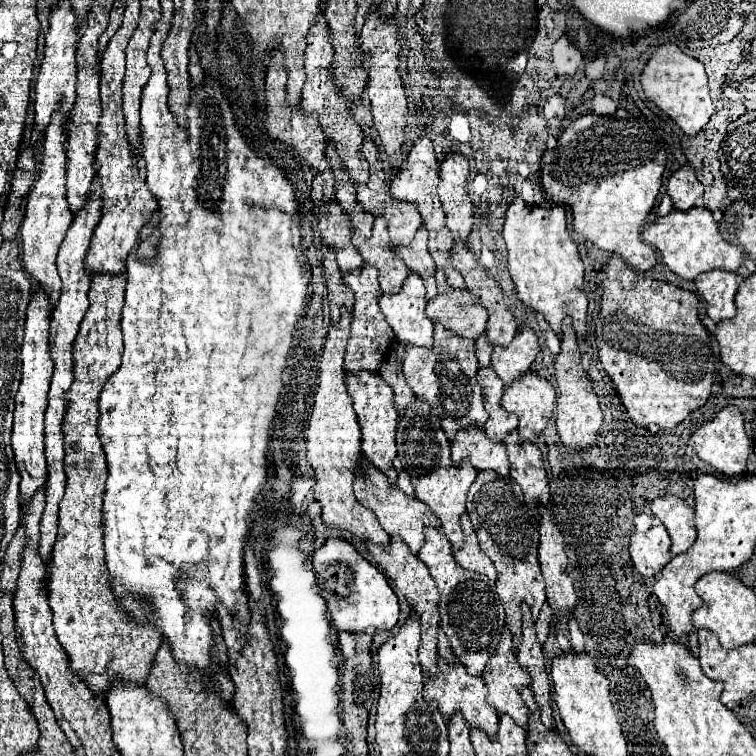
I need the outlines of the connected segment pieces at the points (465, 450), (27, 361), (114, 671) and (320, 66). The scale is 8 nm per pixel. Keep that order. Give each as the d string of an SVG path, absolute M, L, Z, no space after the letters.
M465 428L461 434L451 444L451 456L453 462L461 464L463 460L469 460L475 470L493 470L497 476L509 476L509 460L507 460L507 450L503 442L493 442L485 436L483 428Z
M39 290L27 308L25 342L21 348L23 378L19 384L19 392L15 396L15 420L11 434L11 446L21 476L19 494L23 508L27 508L27 504L33 500L33 494L37 494L37 490L41 490L47 482L47 462L43 454L43 414L47 408L47 392L53 374L53 360L49 356L49 320L51 320L49 302L45 300L45 294Z
M95 274L91 280L89 290L89 310L81 322L73 344L73 360L75 360L75 382L69 388L67 396L67 414L63 422L65 432L65 474L67 474L67 488L59 508L59 534L53 546L53 560L49 566L49 606L53 612L53 626L55 634L69 656L69 668L77 672L77 676L89 686L93 696L107 698L109 686L121 682L145 684L149 670L153 666L153 658L163 642L161 632L155 628L143 628L135 622L127 622L121 614L115 594L109 586L109 574L105 572L105 550L103 550L103 530L101 530L101 508L103 508L103 494L105 494L105 480L107 480L107 464L105 452L101 446L101 438L97 434L99 422L99 392L109 376L121 364L121 350L123 350L123 334L121 334L121 308L125 296L125 274L121 276L105 276Z
M319 14L317 22L309 34L309 42L307 42L307 50L305 50L305 74L307 74L307 78L305 78L305 86L303 86L303 94L301 94L301 110L305 110L305 116L317 116L325 138L329 138L335 144L339 158L345 162L345 168L349 172L351 182L355 182L359 186L359 184L369 182L369 164L365 162L365 158L361 154L363 132L355 124L353 112L349 112L349 108L343 100L343 94L337 90L331 74L327 72L327 66L331 64L333 54L335 52L331 46L329 30L327 30L327 20L323 14Z

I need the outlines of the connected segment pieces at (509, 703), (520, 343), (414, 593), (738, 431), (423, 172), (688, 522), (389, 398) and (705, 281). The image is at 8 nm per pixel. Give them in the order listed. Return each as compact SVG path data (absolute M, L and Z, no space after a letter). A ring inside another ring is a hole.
M503 630L501 642L489 658L483 680L487 684L487 702L497 710L497 714L509 714L517 726L529 726L529 710L521 700L521 688L527 688L531 678L525 670L521 670L517 656L511 648L511 634Z
M521 328L509 346L495 346L491 354L491 368L505 386L521 378L539 354L539 342L531 328Z
M391 538L391 548L385 550L381 546L367 546L373 560L377 562L377 566L383 568L385 574L389 574L389 578L393 580L395 588L407 598L411 610L415 614L419 614L419 622L421 622L421 648L419 648L419 660L421 660L421 668L423 672L431 678L433 674L439 672L439 654L437 654L437 632L439 632L439 612L437 612L437 602L439 602L439 594L437 594L437 586L435 580L429 576L427 566L421 564L421 560L417 556L413 556L409 552L409 548L405 546L405 542L401 542L401 538Z
M725 406L711 422L705 422L701 428L697 428L691 434L691 446L697 452L697 456L705 462L709 462L717 472L725 476L737 476L745 470L745 462L751 450L751 442L745 434L745 420L737 406Z
M423 136L413 144L413 148L409 152L409 158L407 158L407 164L395 174L395 178L391 182L391 196L417 206L417 210L423 216L423 226L429 230L429 252L435 260L435 266L443 270L449 286L453 286L455 290L465 290L465 282L463 282L461 274L447 260L449 254L451 254L453 236L445 228L445 220L443 220L445 214L441 204L439 204L439 196L437 196L437 180L439 180L439 162L435 158L435 148L433 148L431 140L427 136Z
M661 496L651 502L651 512L667 528L671 536L671 552L681 554L689 550L689 546L697 538L693 508L677 496Z
M361 372L359 376L347 376L345 382L349 388L349 396L353 398L355 414L361 424L363 454L375 468L379 468L389 478L389 484L395 484L397 470L393 468L393 458L397 456L397 450L395 450L397 410L393 408L393 390L385 384L385 380L379 374L373 374L373 372Z
M713 270L695 278L695 286L707 304L707 314L715 324L729 316L735 316L733 298L741 282L741 274L727 270Z

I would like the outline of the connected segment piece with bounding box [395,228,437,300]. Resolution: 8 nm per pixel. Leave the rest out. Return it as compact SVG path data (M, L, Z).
M419 228L413 242L409 246L397 246L395 248L395 254L397 258L401 258L407 268L415 274L421 274L423 282L425 282L425 288L427 288L427 300L429 298L435 298L437 294L437 286L435 286L435 266L433 266L433 260L427 252L427 232L425 228Z

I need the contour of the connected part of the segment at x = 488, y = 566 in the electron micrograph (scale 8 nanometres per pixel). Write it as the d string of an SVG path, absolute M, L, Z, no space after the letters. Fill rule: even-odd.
M467 514L461 516L461 530L463 530L463 534L465 534L465 546L463 546L459 552L455 552L457 564L459 564L461 568L465 568L465 570L479 572L479 574L485 574L487 578L495 580L495 578L497 578L497 576L495 576L497 572L495 572L491 560L489 560L489 558L483 554L483 550L479 548L475 530L473 530Z

